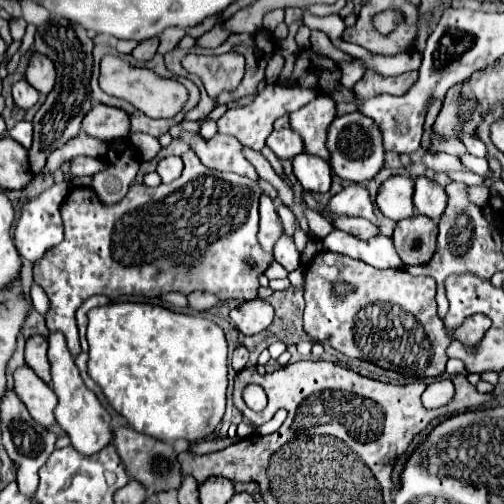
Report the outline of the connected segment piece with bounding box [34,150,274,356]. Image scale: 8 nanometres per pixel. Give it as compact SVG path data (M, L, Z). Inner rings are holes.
M188 150L186 154L182 154L184 160L184 172L180 178L176 178L170 184L162 184L158 188L150 188L146 184L132 184L126 198L120 200L114 206L104 206L92 188L74 188L70 192L70 196L64 200L60 212L62 212L62 220L64 220L64 240L50 248L44 258L34 266L34 282L38 286L44 288L44 292L50 298L50 310L46 314L46 326L50 332L62 332L66 336L66 344L72 356L80 354L80 342L78 342L78 328L76 328L76 310L82 306L84 300L88 300L94 294L106 294L110 300L118 300L118 296L130 296L130 294L140 294L146 298L154 298L166 292L182 292L182 294L190 294L194 290L204 290L204 292L212 292L216 294L220 300L254 300L258 296L258 276L270 266L270 262L274 260L274 256L266 250L262 250L256 234L258 234L258 198L262 194L258 182L238 176L238 174L224 174L224 172L210 172L210 168L202 166L202 162L198 160L198 156Z

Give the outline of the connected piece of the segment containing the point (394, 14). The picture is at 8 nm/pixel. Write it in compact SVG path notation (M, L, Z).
M386 10L386 12L380 12L372 18L372 24L374 28L380 32L380 34L390 34L400 22L404 20L404 14L400 10Z

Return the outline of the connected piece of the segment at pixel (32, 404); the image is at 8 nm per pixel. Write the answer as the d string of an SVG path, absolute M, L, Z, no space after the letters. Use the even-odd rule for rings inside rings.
M20 366L14 372L14 392L18 394L18 398L24 402L24 406L28 408L30 416L46 428L54 426L54 408L56 408L56 394L54 390L40 378L36 378L36 374L32 372L32 368L28 366Z

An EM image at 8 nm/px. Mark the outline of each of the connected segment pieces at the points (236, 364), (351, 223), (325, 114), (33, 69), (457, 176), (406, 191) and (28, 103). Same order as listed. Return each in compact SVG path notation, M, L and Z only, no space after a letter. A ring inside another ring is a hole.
M238 346L232 354L232 368L238 372L246 366L246 362L248 362L248 350L244 346Z
M332 216L330 222L334 224L334 228L344 230L344 232L348 232L360 240L368 240L368 238L374 238L380 234L380 228L376 224L364 220L364 218L346 218L346 216L336 218L336 216Z
M320 94L304 108L290 114L290 126L294 132L302 136L308 154L328 162L330 154L326 148L326 132L334 118L336 118L336 102L330 96Z
M34 54L30 58L28 70L26 70L26 80L40 92L48 94L56 82L56 68L52 60L44 54Z
M471 171L453 172L450 173L450 178L453 181L463 182L468 186L478 186L482 183L483 178Z
M390 176L388 180L382 182L376 204L380 212L392 220L402 220L410 218L414 214L414 204L412 204L412 194L414 194L414 180L408 176Z
M18 80L18 82L14 84L14 88L12 88L12 94L14 94L16 106L20 106L20 108L24 108L24 110L32 108L32 106L38 102L38 96L40 96L26 80Z

